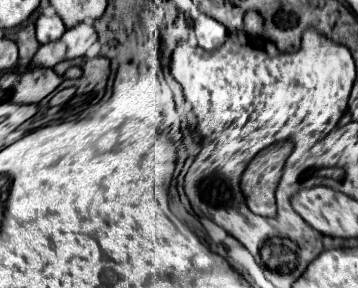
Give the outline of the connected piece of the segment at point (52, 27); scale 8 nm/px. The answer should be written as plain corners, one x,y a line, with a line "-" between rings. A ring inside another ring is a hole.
40,16
36,22
36,38
40,44
58,40
66,32
66,26
62,24
60,16

